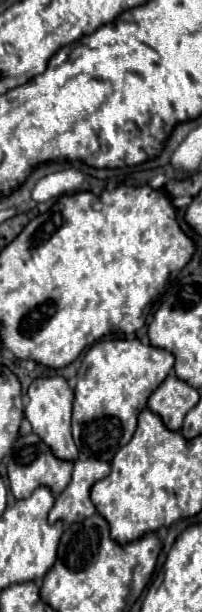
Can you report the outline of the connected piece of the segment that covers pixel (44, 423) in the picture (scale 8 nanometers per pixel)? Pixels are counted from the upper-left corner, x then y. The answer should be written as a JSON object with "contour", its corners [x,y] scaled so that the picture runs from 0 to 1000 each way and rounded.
{"contour":[[[297,611],[178,618],[139,634],[139,657],[119,667],[129,686],[158,693],[158,703],[257,732],[257,739],[307,752],[376,752],[376,725],[356,719],[347,706],[347,676],[356,676],[356,657],[366,657],[366,637],[347,634],[337,621]]]}

